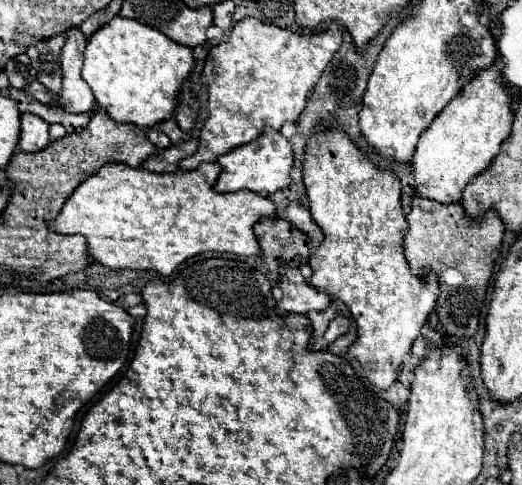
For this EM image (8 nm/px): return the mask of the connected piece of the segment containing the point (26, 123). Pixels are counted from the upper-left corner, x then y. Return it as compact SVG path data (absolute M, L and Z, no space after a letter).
M23 113L21 115L21 141L19 141L19 149L21 151L41 151L49 145L49 125L33 115L33 113Z

